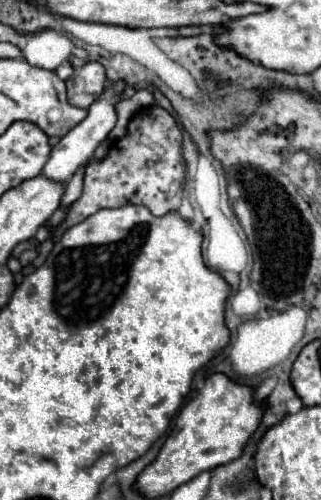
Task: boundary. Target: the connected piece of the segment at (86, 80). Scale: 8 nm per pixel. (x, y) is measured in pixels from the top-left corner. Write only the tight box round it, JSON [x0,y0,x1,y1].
[65,61,107,109]

